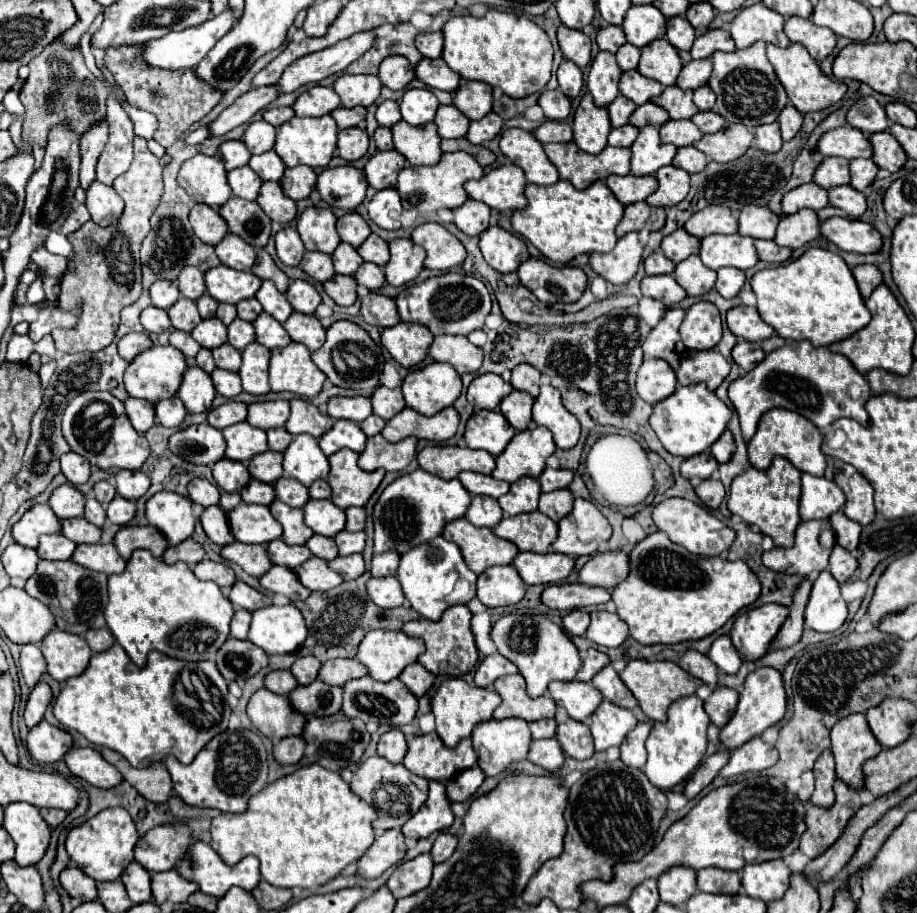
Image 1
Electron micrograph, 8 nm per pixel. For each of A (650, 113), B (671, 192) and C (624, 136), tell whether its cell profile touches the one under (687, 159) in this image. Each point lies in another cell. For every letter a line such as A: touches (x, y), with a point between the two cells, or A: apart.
A: apart
B: touches (681, 168)
C: apart

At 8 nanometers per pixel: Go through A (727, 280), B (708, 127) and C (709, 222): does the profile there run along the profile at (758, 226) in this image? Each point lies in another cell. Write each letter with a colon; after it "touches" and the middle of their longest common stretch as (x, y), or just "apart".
A: apart
B: apart
C: touches (737, 223)

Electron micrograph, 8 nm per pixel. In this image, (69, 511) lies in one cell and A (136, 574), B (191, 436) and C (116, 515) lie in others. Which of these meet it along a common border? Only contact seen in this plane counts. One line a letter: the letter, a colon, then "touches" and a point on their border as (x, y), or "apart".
A: apart
B: apart
C: apart

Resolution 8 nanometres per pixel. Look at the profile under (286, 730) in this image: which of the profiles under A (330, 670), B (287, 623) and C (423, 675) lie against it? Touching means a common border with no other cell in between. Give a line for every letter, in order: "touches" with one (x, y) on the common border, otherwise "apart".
A: apart
B: apart
C: apart

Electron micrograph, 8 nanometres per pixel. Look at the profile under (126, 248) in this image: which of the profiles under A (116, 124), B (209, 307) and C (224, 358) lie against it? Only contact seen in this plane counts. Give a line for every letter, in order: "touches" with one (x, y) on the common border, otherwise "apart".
A: touches (130, 162)
B: apart
C: apart

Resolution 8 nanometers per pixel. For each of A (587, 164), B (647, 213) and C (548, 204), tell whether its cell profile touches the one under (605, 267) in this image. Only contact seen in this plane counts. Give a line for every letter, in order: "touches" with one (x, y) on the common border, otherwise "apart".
A: apart
B: touches (628, 233)
C: touches (607, 251)

